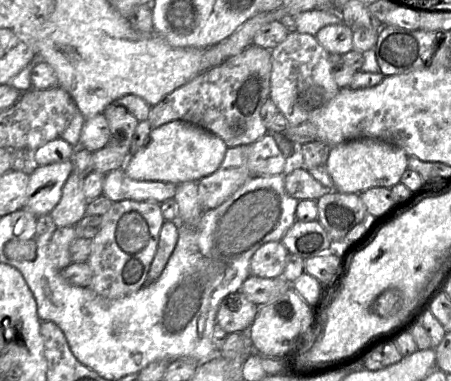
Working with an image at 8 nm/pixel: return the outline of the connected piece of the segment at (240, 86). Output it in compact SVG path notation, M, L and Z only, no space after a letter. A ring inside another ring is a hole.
M251 45L171 92L151 107L147 121L155 129L181 120L217 135L229 148L250 145L269 133L260 111L270 97L271 70L271 50Z

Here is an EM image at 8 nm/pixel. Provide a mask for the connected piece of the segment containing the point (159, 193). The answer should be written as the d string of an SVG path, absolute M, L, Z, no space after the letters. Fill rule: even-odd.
M122 168L105 174L103 195L112 202L134 200L161 204L175 197L177 186L160 181L133 180L125 174Z

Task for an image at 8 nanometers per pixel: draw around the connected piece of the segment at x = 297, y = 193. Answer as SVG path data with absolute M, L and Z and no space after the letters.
M299 164L290 165L285 174L285 190L287 194L299 201L317 201L328 192L320 182Z

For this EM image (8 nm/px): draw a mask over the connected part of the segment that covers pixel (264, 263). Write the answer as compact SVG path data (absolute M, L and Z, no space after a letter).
M281 241L265 243L250 259L251 275L269 279L282 277L287 255Z

